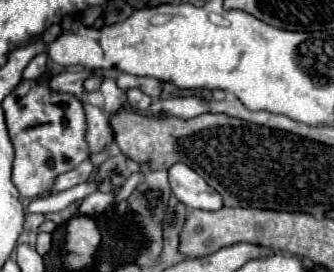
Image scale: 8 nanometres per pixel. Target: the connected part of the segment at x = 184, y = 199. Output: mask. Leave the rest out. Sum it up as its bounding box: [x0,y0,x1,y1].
[169,162,223,210]

